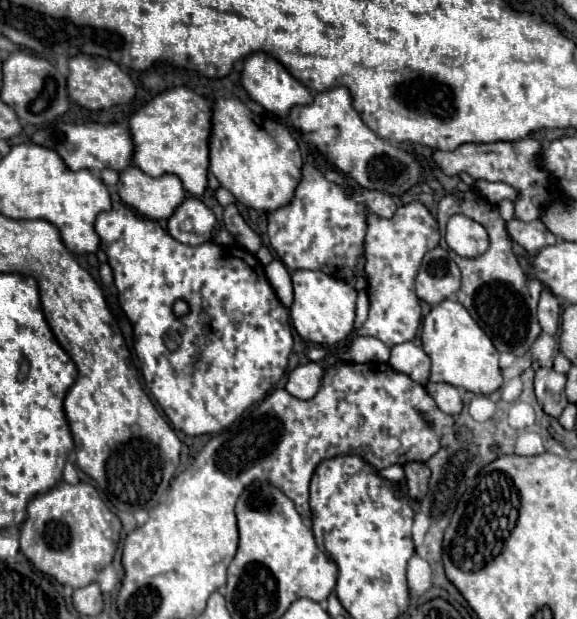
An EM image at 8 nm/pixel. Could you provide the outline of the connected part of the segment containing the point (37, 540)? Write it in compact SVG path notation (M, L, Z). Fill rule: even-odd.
M60 482L44 494L36 494L28 504L28 518L20 528L22 554L44 574L72 588L88 586L116 554L122 524L108 510L96 488L86 482Z

